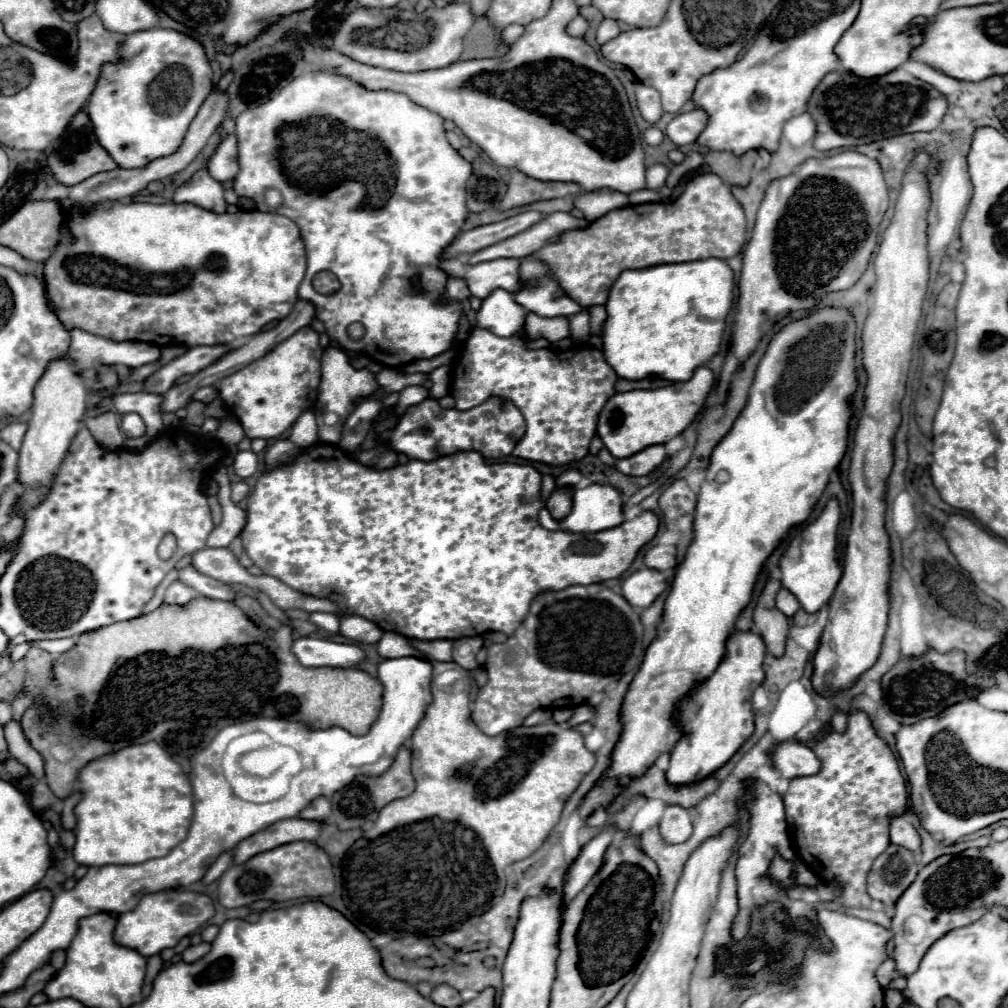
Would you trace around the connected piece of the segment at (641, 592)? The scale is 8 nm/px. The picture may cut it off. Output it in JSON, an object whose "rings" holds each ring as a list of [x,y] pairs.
{"rings":[[[644,567],[640,571],[634,571],[628,579],[624,579],[622,595],[632,607],[646,609],[666,591],[666,587],[668,581],[662,571]]]}

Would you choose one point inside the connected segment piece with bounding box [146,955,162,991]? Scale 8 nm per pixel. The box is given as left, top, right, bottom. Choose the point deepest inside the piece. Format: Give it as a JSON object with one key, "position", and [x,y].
{"position":[154,963]}

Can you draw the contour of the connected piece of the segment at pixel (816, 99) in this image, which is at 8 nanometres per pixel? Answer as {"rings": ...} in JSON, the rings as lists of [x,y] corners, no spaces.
{"rings":[[[902,67],[880,79],[856,79],[848,71],[828,73],[808,101],[808,113],[818,125],[814,147],[820,151],[858,147],[900,133],[932,131],[940,125],[946,107],[946,99],[936,89],[918,81]]]}

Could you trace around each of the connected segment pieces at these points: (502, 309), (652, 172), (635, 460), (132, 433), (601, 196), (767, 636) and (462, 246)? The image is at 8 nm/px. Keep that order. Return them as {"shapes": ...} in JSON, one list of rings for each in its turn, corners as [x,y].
{"shapes":[[[[494,289],[476,313],[476,327],[488,329],[494,335],[510,337],[524,327],[524,309],[514,301],[514,295],[504,289]]],[[[652,165],[652,167],[648,167],[646,169],[648,189],[660,189],[660,187],[664,187],[666,177],[668,177],[668,167],[664,167],[664,165]]],[[[652,445],[652,447],[646,447],[644,451],[628,457],[628,459],[616,461],[616,469],[626,475],[642,477],[642,475],[648,475],[650,471],[654,471],[664,459],[666,459],[666,447]]],[[[124,413],[122,415],[122,431],[128,437],[140,437],[140,435],[144,435],[146,427],[144,427],[142,417],[136,415],[136,413]]],[[[590,191],[574,199],[574,205],[584,213],[588,221],[596,221],[610,213],[612,209],[622,209],[630,205],[628,195],[616,195],[616,191]]],[[[770,579],[758,597],[756,609],[754,609],[754,627],[758,629],[758,635],[766,643],[766,649],[774,657],[784,655],[784,645],[788,641],[790,631],[790,619],[776,609],[776,593],[780,589],[778,579]]],[[[526,211],[526,213],[520,213],[520,215],[508,217],[504,221],[498,221],[498,223],[490,223],[490,225],[482,225],[482,227],[458,233],[456,239],[442,251],[442,259],[462,257],[464,253],[470,255],[474,251],[480,251],[484,247],[500,243],[508,237],[514,237],[514,235],[526,231],[528,227],[538,223],[540,219],[542,219],[540,213]]]]}

